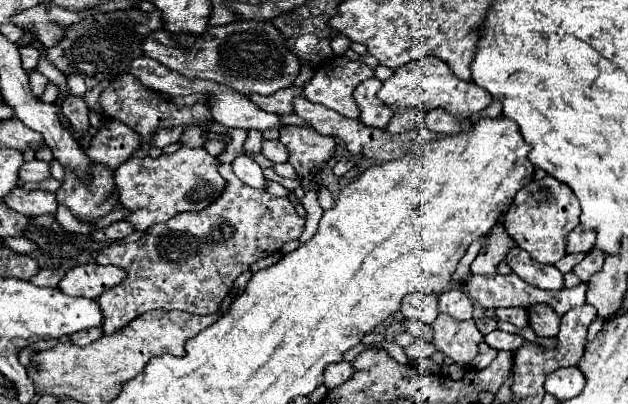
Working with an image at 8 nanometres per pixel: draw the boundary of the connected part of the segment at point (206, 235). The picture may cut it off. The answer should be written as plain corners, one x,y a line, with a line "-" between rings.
220,165
220,175
228,179
228,187
224,195
218,197
212,205
208,205
204,211
180,213
168,223
158,223
156,227
148,229
148,233
136,243
110,245
96,255
98,263
112,263
128,271
128,277
124,283
120,283
120,287
112,287
98,299
100,307
104,309
104,335
118,333
130,321
152,309
180,309
200,315
216,313
222,301
232,291
232,283
240,273
244,273
254,261
276,253
286,241
298,239
302,235
304,219
296,213
296,207
290,203
290,199
280,199
262,189
252,189
244,185
232,173
232,165

